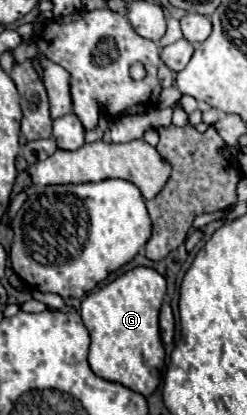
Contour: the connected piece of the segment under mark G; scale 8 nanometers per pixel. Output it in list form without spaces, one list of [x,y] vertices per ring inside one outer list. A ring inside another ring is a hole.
[[[135,267],[81,301],[81,319],[91,335],[89,365],[109,381],[117,381],[149,397],[165,365],[165,349],[159,337],[159,309],[165,295],[165,277],[151,267]]]

